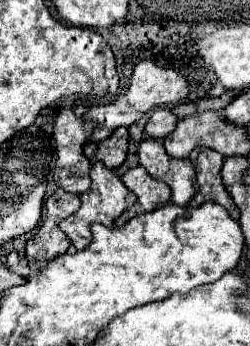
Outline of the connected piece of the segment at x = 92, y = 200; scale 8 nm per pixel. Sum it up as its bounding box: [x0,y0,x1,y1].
[59,162,135,250]

